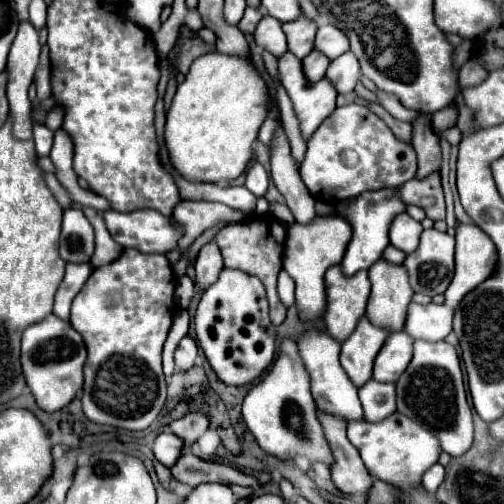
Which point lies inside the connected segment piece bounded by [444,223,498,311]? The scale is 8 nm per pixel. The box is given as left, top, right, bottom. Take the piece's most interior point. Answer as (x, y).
(476, 256)

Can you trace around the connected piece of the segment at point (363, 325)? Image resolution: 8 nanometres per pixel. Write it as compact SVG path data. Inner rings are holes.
M364 317L358 323L358 329L342 343L340 363L356 387L362 387L372 379L374 359L386 337L388 333L378 333L378 329L374 329L374 325Z

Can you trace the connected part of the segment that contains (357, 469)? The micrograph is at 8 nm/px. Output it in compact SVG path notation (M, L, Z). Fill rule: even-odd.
M318 411L318 419L322 421L326 439L330 441L332 453L334 453L334 465L332 465L332 479L336 487L342 493L348 495L360 495L368 499L372 477L366 473L366 467L362 465L362 459L358 457L358 451L346 437L346 423L338 417L326 417L326 413Z

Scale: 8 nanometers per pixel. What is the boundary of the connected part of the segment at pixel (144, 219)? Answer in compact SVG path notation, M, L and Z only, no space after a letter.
M114 209L104 211L104 223L112 239L128 249L138 249L140 253L168 253L178 247L182 227L174 227L168 217L154 213L152 209L120 213Z

